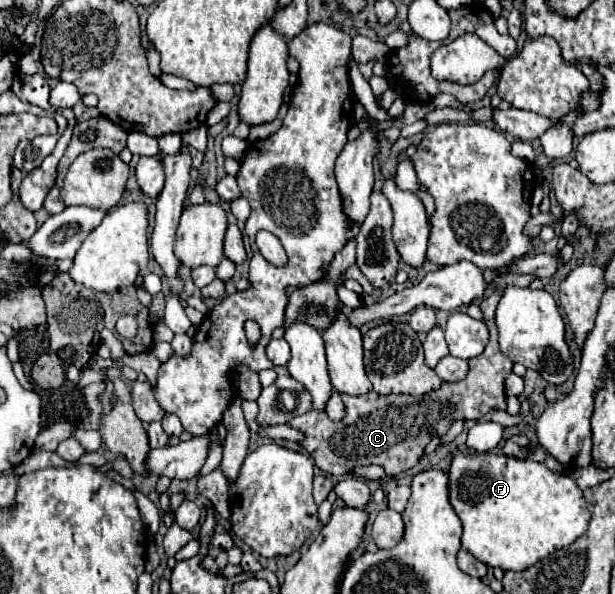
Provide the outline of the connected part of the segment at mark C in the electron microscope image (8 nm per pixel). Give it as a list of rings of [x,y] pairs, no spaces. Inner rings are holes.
[[[499,275],[495,291],[481,299],[481,311],[489,327],[491,339],[481,355],[469,361],[469,375],[459,383],[443,383],[437,391],[411,397],[411,395],[379,395],[375,391],[351,397],[341,395],[345,403],[345,417],[341,421],[329,419],[325,411],[309,411],[301,417],[291,419],[287,425],[303,431],[303,443],[299,443],[315,461],[315,465],[333,477],[353,473],[361,465],[381,465],[387,475],[399,475],[419,463],[425,447],[435,435],[447,433],[451,423],[457,419],[481,419],[491,409],[505,409],[505,377],[511,373],[513,361],[507,359],[497,345],[495,307],[505,287],[527,287],[533,281],[531,275]]]

